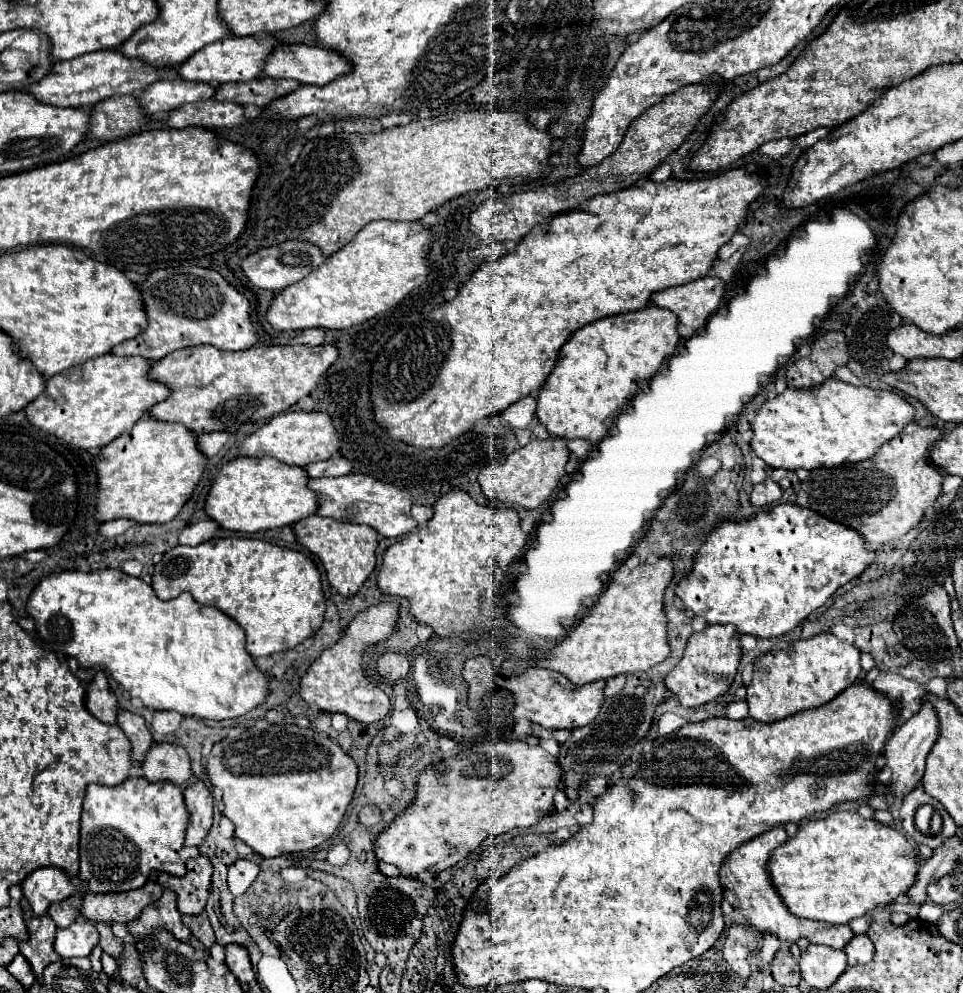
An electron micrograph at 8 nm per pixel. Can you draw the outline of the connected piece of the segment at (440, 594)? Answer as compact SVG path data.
M455 489L455 491L447 493L447 495L443 495L443 497L435 503L433 509L435 509L435 513L433 513L431 521L427 523L427 527L417 529L415 533L409 533L407 537L403 537L401 541L397 541L395 545L391 545L391 547L383 553L383 569L379 571L379 579L377 579L377 581L379 581L379 587L385 589L389 595L403 595L403 597L409 599L409 603L411 603L411 613L415 615L417 623L427 623L427 625L431 625L439 637L449 637L449 635L453 635L453 633L473 631L473 629L477 629L477 627L481 627L483 623L487 623L487 621L493 619L493 601L491 601L491 597L493 597L495 587L497 587L497 583L495 583L495 581L497 581L497 575L501 573L501 579L503 579L503 573L505 573L507 565L509 565L509 563L513 561L513 557L525 547L525 543L527 543L527 533L521 529L521 525L519 525L519 513L517 513L515 509L507 509L507 507L495 507L495 509L491 509L491 507L485 507L485 505L477 503L475 499L471 499L471 495L469 495L467 491L463 491L463 489Z

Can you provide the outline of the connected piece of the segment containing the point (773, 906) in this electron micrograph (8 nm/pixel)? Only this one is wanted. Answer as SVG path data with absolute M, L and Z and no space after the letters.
M775 827L751 839L749 843L743 843L735 851L731 851L731 855L723 861L721 871L719 871L721 883L725 887L725 901L729 901L731 907L735 907L749 921L749 925L755 927L761 935L771 933L781 943L787 943L787 945L797 943L799 939L809 939L809 943L821 943L821 945L829 945L835 949L843 949L853 939L853 931L849 925L823 925L819 921L799 919L797 915L793 917L787 911L787 905L783 903L783 899L779 899L779 893L775 891L771 883L767 863L769 863L769 855L773 853L773 849L783 845L785 841L787 841L785 829Z

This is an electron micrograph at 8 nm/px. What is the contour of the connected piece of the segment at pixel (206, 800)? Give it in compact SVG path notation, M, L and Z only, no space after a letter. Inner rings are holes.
M193 779L193 783L183 789L183 795L185 807L189 811L185 845L199 847L213 823L213 797L209 787L199 779Z

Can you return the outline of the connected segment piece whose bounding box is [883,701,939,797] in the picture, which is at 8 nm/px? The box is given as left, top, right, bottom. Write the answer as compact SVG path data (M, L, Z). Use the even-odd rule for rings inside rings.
M927 701L921 705L921 709L909 717L909 721L905 721L897 731L893 731L893 735L889 737L887 745L885 745L885 759L887 759L887 767L893 771L891 775L891 789L895 793L895 797L905 797L911 789L915 789L917 781L923 777L925 771L925 759L931 751L931 747L935 745L939 735L939 717L935 707Z

